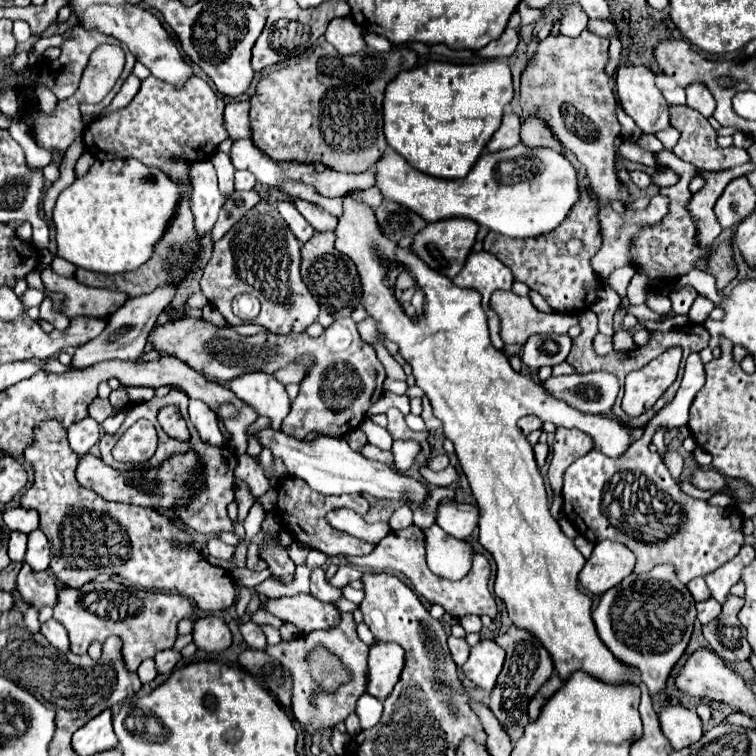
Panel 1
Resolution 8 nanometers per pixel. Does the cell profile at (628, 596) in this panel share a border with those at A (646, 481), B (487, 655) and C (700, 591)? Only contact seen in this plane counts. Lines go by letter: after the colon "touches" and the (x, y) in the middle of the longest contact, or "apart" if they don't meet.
A: touches (660, 564)
B: apart
C: touches (691, 593)

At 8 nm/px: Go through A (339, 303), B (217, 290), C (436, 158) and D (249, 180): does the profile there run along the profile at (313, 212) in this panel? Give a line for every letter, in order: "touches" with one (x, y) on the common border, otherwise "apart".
A: touches (324, 231)
B: touches (302, 216)
C: apart
D: apart

